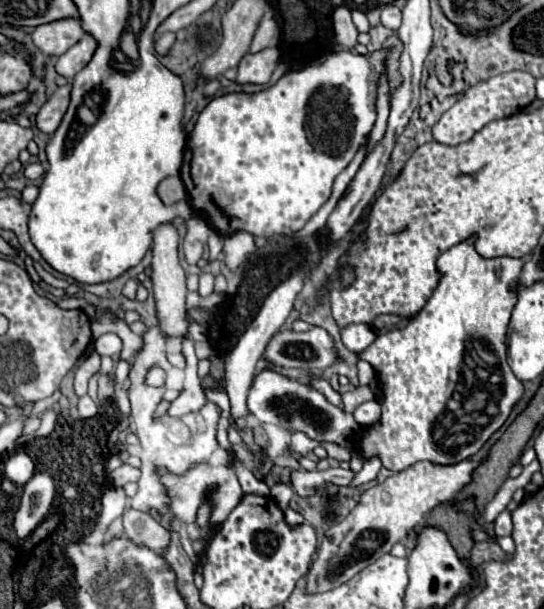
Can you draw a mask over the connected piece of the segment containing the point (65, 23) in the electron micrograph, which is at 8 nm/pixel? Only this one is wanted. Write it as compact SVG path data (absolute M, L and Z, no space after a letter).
M63 18L59 22L49 22L43 26L37 26L31 34L33 44L43 52L43 54L53 54L61 56L67 52L73 44L77 44L83 38L83 28L79 20L75 18Z

